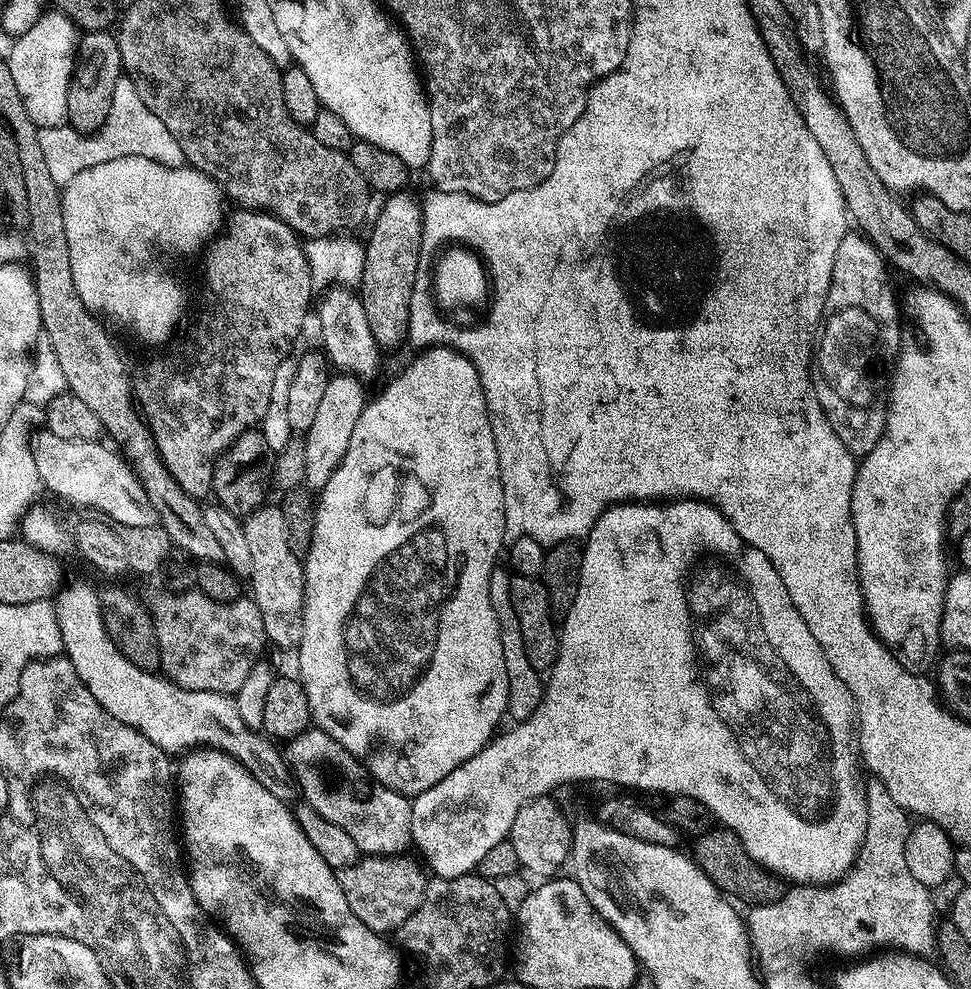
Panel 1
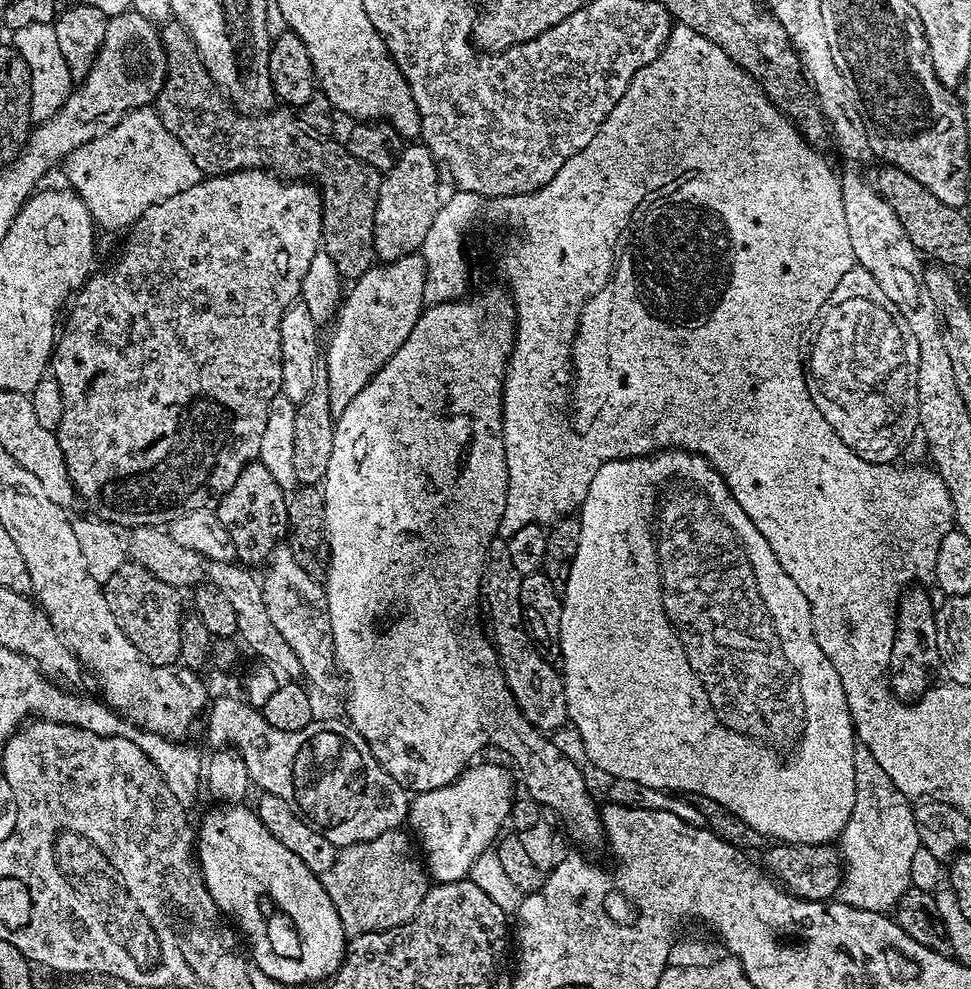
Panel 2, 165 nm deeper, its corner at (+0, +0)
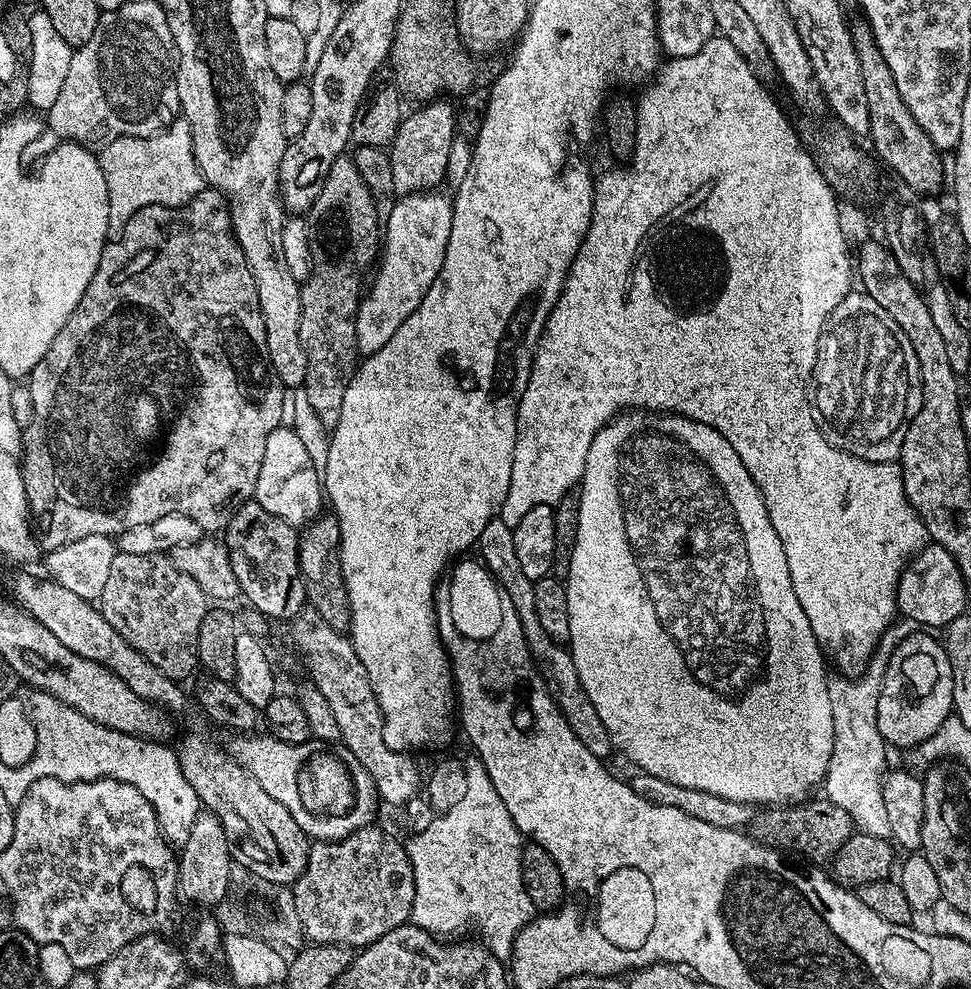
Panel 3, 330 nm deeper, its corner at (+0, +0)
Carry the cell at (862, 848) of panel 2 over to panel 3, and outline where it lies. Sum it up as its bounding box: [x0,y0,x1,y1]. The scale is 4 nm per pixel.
[822,619,918,838]

